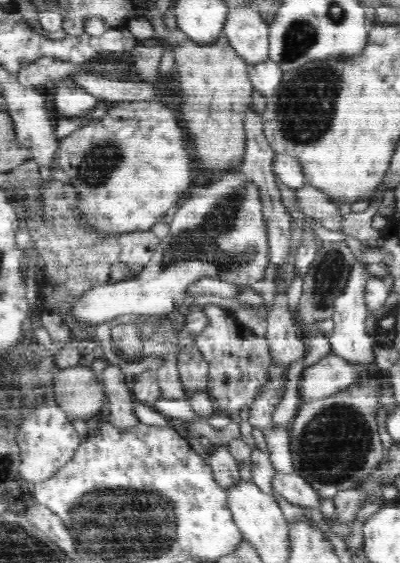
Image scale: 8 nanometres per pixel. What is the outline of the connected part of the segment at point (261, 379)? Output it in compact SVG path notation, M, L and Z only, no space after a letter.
M208 304L204 309L208 324L195 335L195 346L203 353L208 364L208 385L206 392L213 398L220 414L239 412L243 406L250 406L260 388L267 382L268 368L273 362L265 336L257 336L241 324L230 310Z

